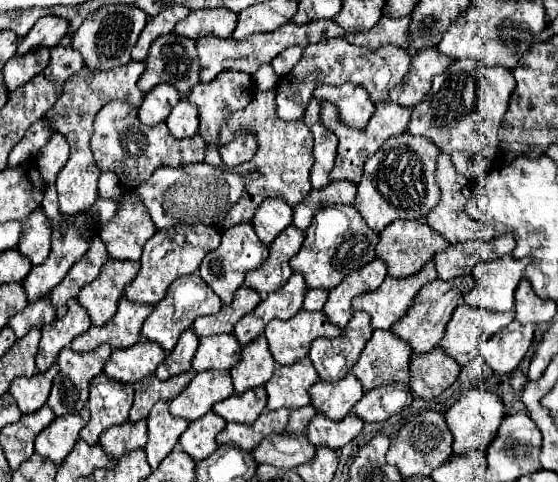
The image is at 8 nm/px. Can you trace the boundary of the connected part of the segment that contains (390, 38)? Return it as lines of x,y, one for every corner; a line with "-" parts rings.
381,17
381,21
371,31
353,33
353,43
373,49
393,43
397,47
407,49
407,27
409,27
409,17
401,17
401,19

